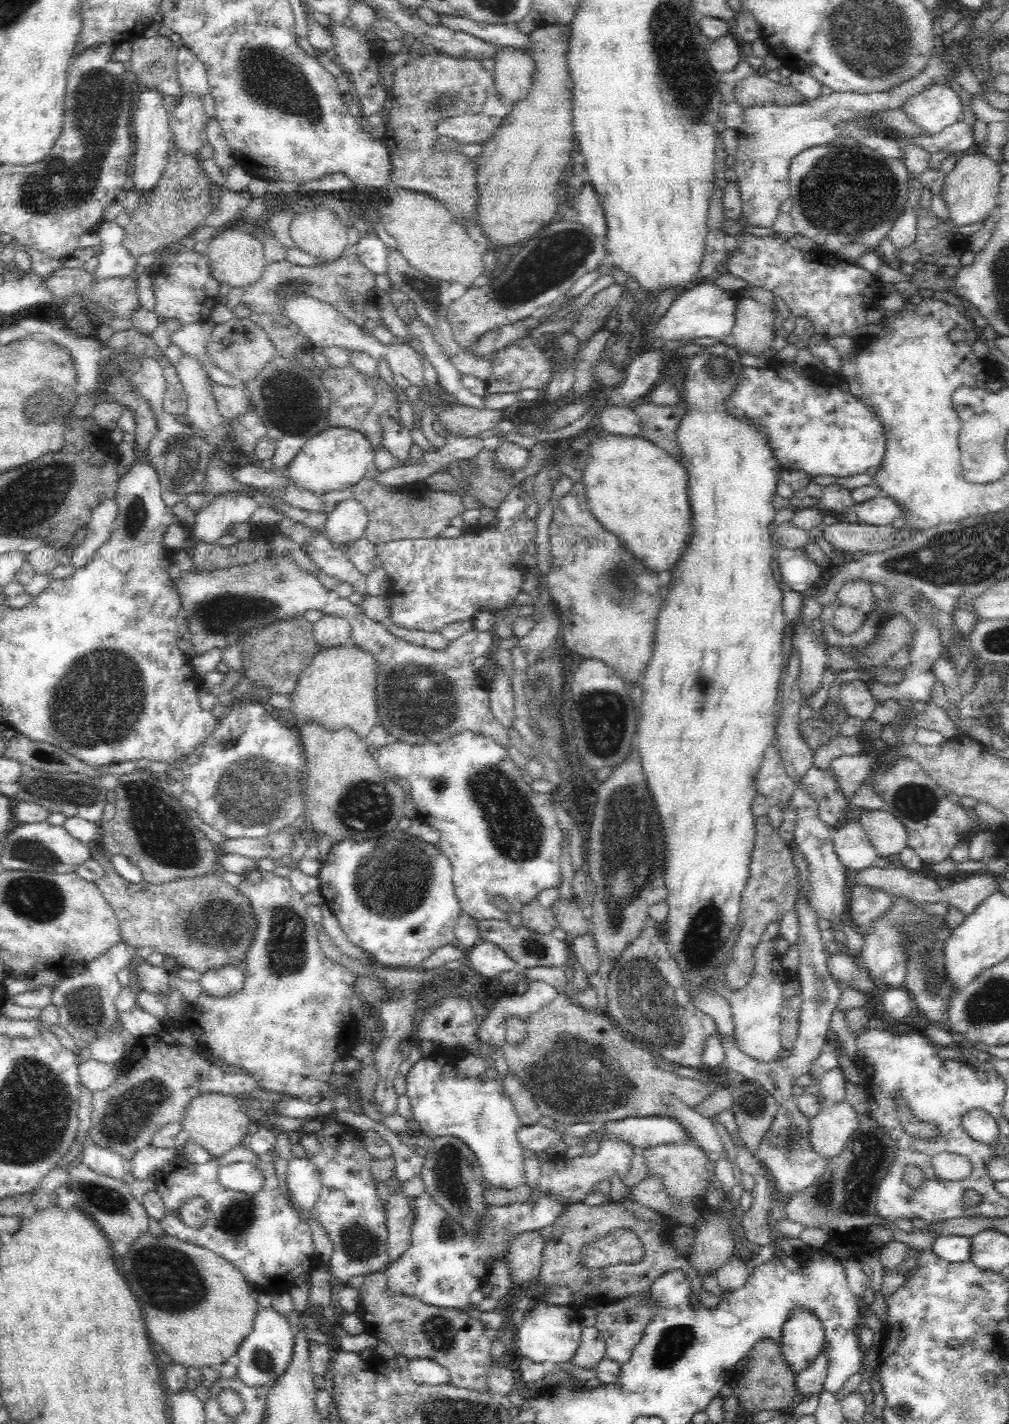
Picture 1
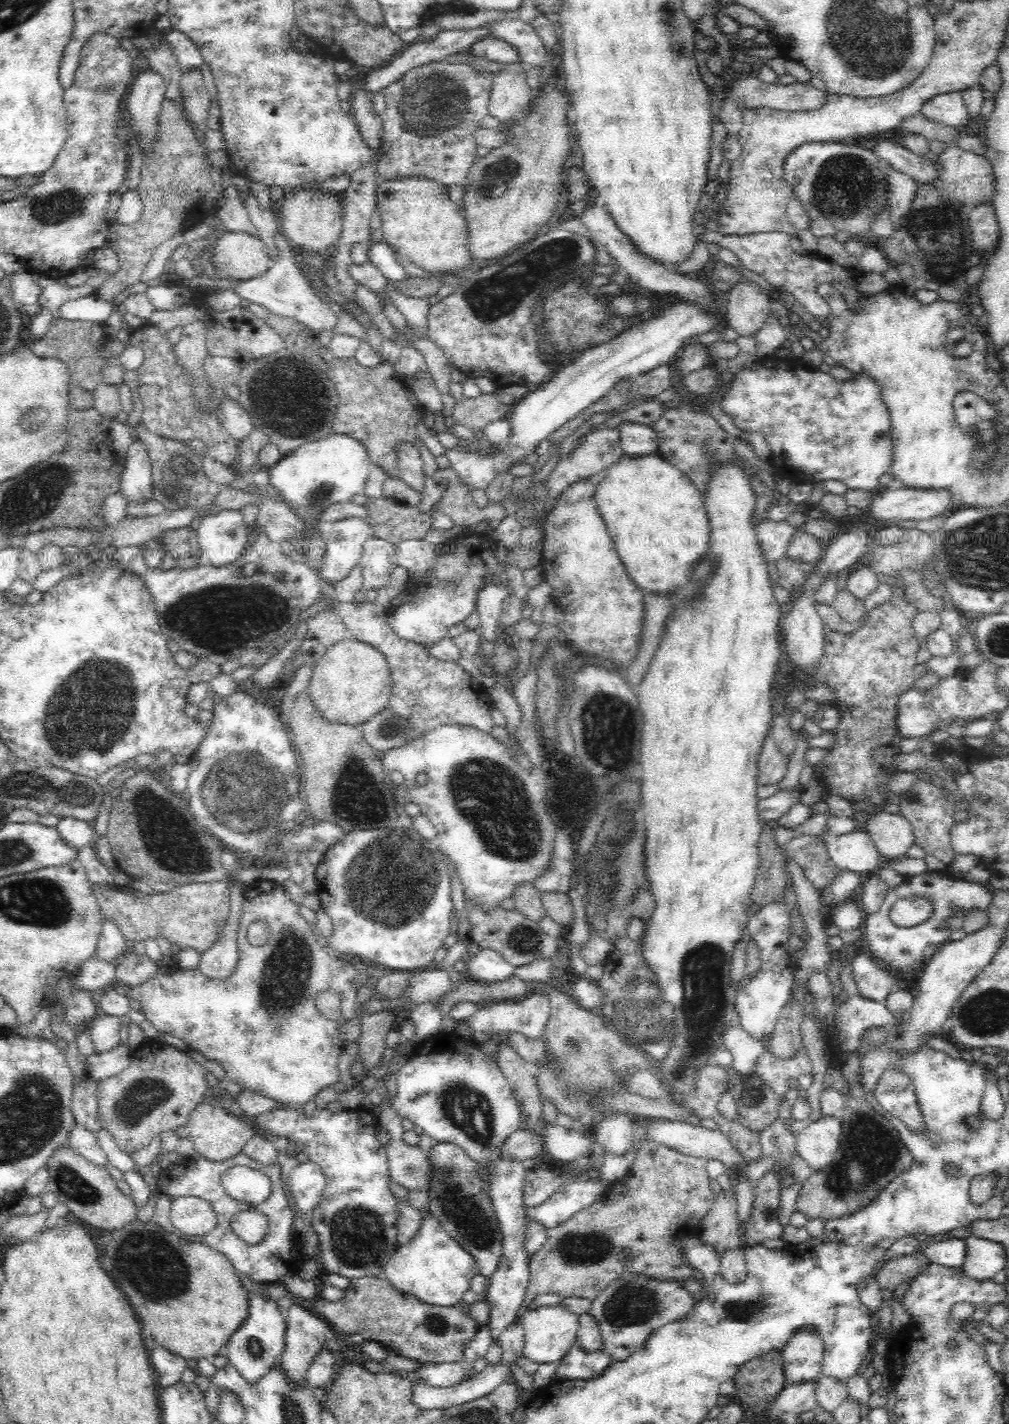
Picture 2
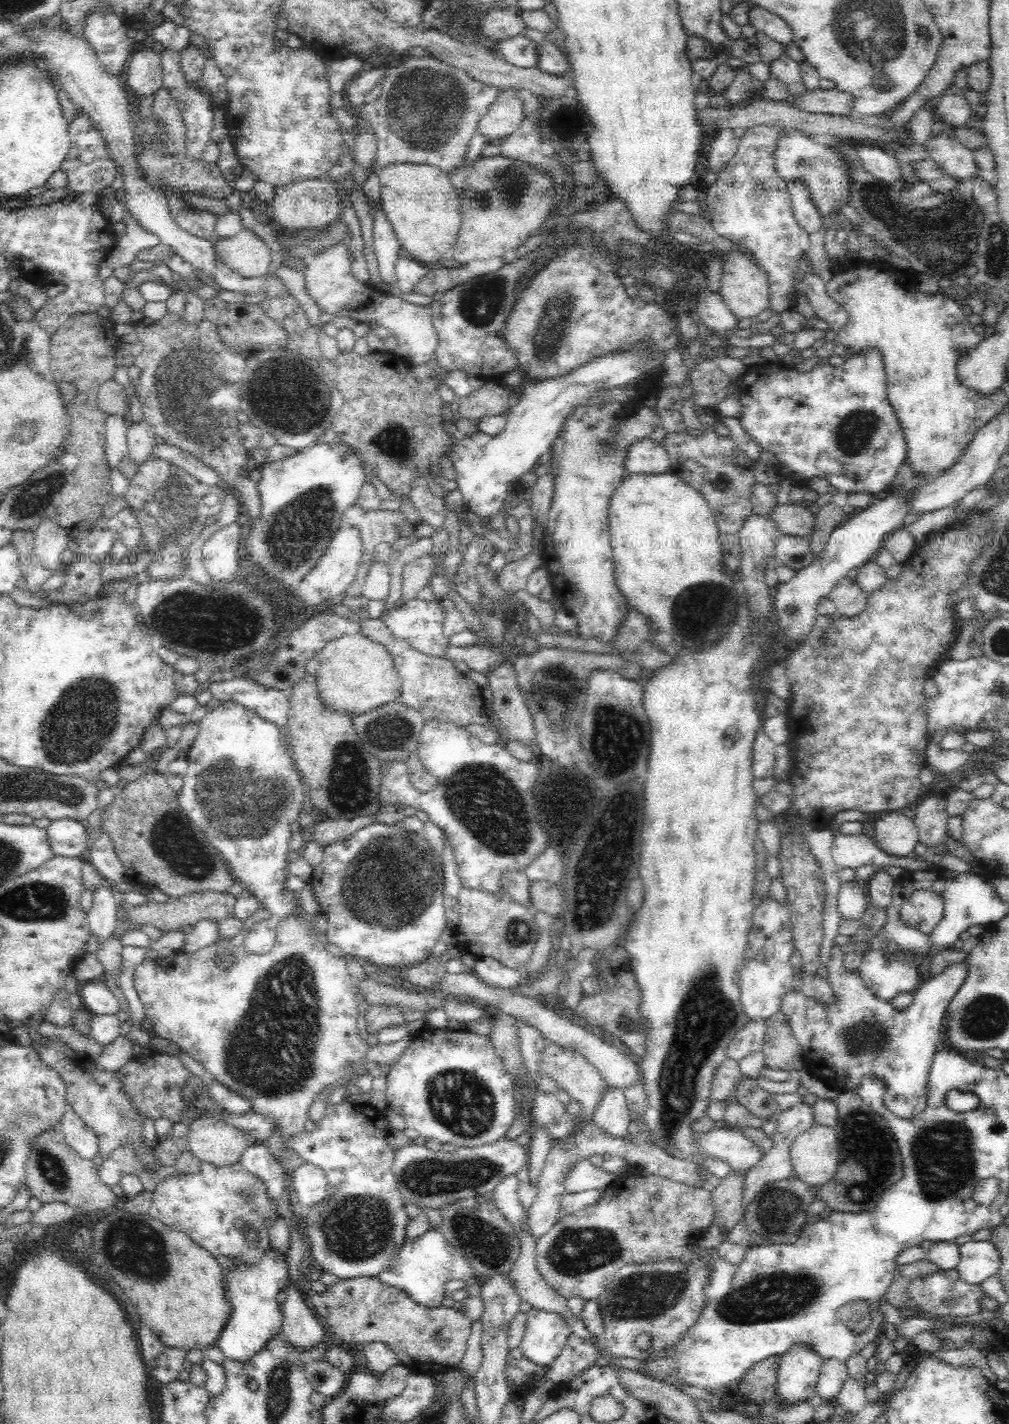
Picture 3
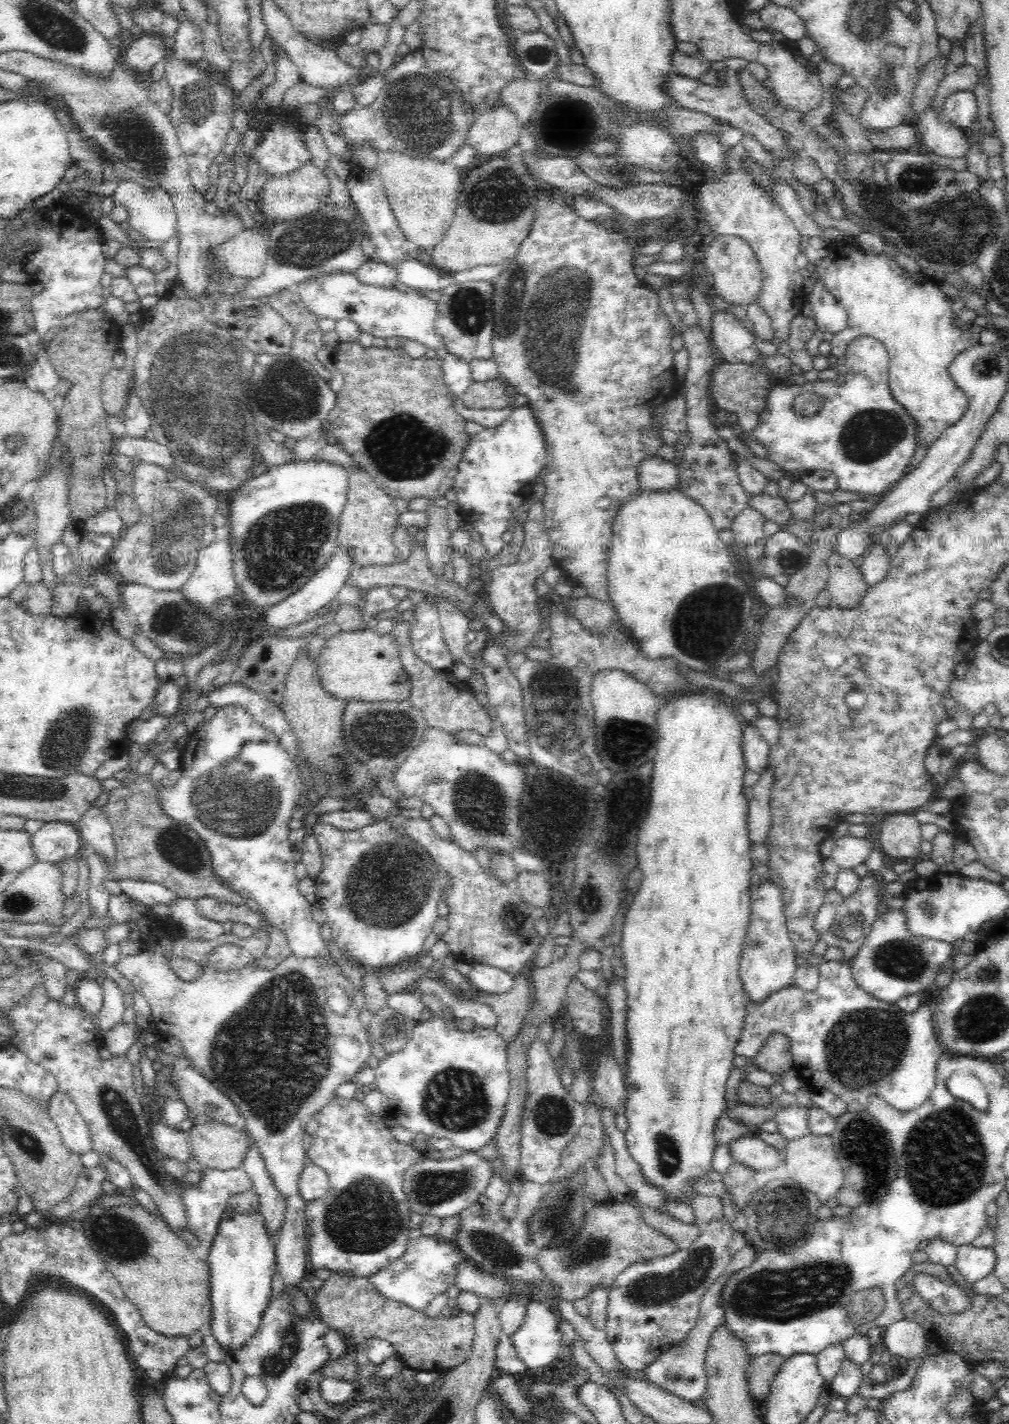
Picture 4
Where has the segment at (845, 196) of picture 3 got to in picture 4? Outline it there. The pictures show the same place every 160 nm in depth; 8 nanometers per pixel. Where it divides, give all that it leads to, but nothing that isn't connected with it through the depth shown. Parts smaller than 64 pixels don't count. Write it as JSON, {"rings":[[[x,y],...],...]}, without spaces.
{"rings":[[[727,59],[726,63],[726,82],[721,87],[702,84],[698,79],[682,77],[679,74],[674,75],[667,84],[667,90],[673,98],[673,102],[679,107],[694,112],[711,114],[714,118],[727,122],[729,126],[739,128],[744,133],[750,133],[774,159],[780,161],[780,165],[786,166],[789,163],[793,165],[796,160],[800,160],[800,144],[790,143],[791,137],[786,132],[780,131],[778,127],[773,127],[761,114],[754,112],[750,103],[746,100],[739,74],[746,69],[749,62],[744,59]]]}

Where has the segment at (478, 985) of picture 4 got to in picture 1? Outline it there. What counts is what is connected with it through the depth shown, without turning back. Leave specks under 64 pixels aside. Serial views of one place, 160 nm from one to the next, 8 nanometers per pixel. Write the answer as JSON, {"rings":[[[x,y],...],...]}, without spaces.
{"rings":[[[488,941],[466,948],[466,963],[488,978],[495,978],[500,972],[518,968],[505,950]]]}

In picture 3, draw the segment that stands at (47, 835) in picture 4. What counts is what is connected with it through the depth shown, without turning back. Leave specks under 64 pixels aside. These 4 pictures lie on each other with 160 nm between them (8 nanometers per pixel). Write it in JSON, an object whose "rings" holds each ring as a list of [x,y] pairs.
{"rings":[[[62,818],[47,828],[50,848],[62,857],[86,857],[89,834],[87,827],[77,820]]]}

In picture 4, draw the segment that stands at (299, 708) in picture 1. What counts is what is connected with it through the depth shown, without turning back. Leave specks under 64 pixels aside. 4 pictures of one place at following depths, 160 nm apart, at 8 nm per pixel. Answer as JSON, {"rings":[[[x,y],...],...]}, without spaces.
{"rings":[[[374,629],[342,632],[325,642],[318,658],[323,690],[344,703],[403,702],[410,695],[410,682],[402,669],[399,651],[392,636],[375,634]]]}

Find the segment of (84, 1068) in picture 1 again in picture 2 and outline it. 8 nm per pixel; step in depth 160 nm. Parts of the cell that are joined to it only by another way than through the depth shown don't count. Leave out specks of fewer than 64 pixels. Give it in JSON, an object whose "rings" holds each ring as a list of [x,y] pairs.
{"rings":[[[118,1045],[105,1053],[92,1054],[85,1062],[85,1076],[98,1084],[107,1078],[116,1076],[126,1069],[132,1062],[131,1048],[126,1045]]]}

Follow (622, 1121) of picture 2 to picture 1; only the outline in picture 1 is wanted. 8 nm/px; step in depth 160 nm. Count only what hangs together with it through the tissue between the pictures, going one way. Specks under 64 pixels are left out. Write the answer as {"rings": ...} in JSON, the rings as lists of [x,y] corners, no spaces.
{"rings":[[[602,1140],[600,1149],[594,1156],[567,1158],[564,1155],[557,1155],[541,1166],[539,1189],[552,1199],[560,1199],[567,1203],[581,1202],[586,1198],[586,1194],[596,1189],[602,1182],[610,1182],[614,1175],[624,1179],[631,1169],[632,1158],[635,1156],[633,1150],[632,1146],[620,1140]]]}

